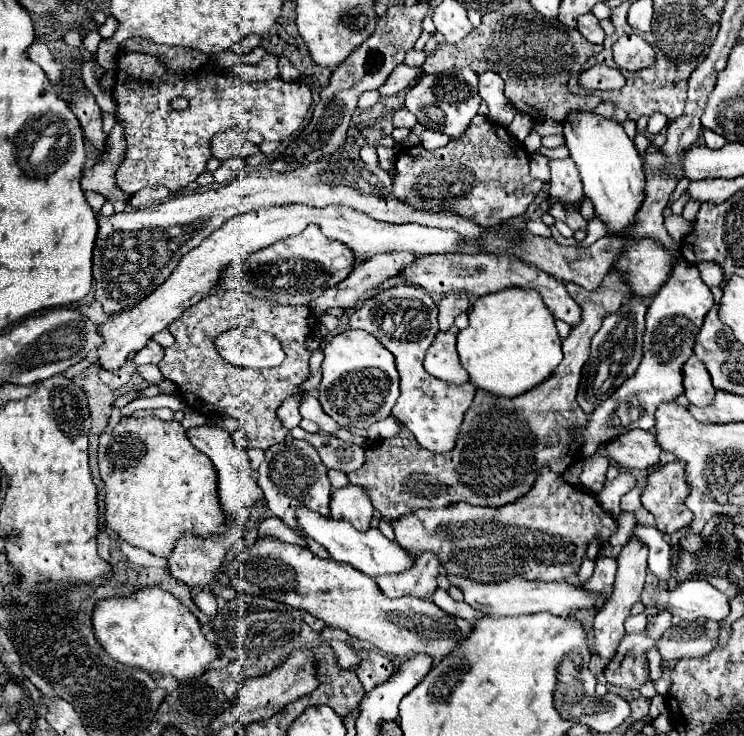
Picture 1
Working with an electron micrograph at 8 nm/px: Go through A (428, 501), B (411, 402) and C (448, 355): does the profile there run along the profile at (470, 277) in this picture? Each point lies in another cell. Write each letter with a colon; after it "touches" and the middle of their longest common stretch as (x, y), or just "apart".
A: touches (575, 302)
B: touches (420, 287)
C: apart

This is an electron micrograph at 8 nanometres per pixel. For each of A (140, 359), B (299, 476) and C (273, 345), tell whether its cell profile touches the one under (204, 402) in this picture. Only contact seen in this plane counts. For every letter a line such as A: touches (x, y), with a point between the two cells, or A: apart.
A: touches (162, 357)
B: touches (276, 443)
C: touches (246, 366)

